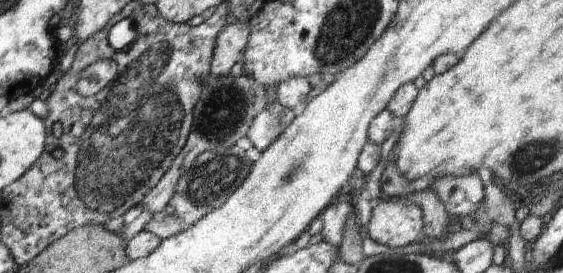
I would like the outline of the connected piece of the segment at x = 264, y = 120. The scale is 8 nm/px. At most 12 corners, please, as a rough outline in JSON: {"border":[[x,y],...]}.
{"border":[[277,102],[257,114],[247,137],[264,151],[294,121]]}

